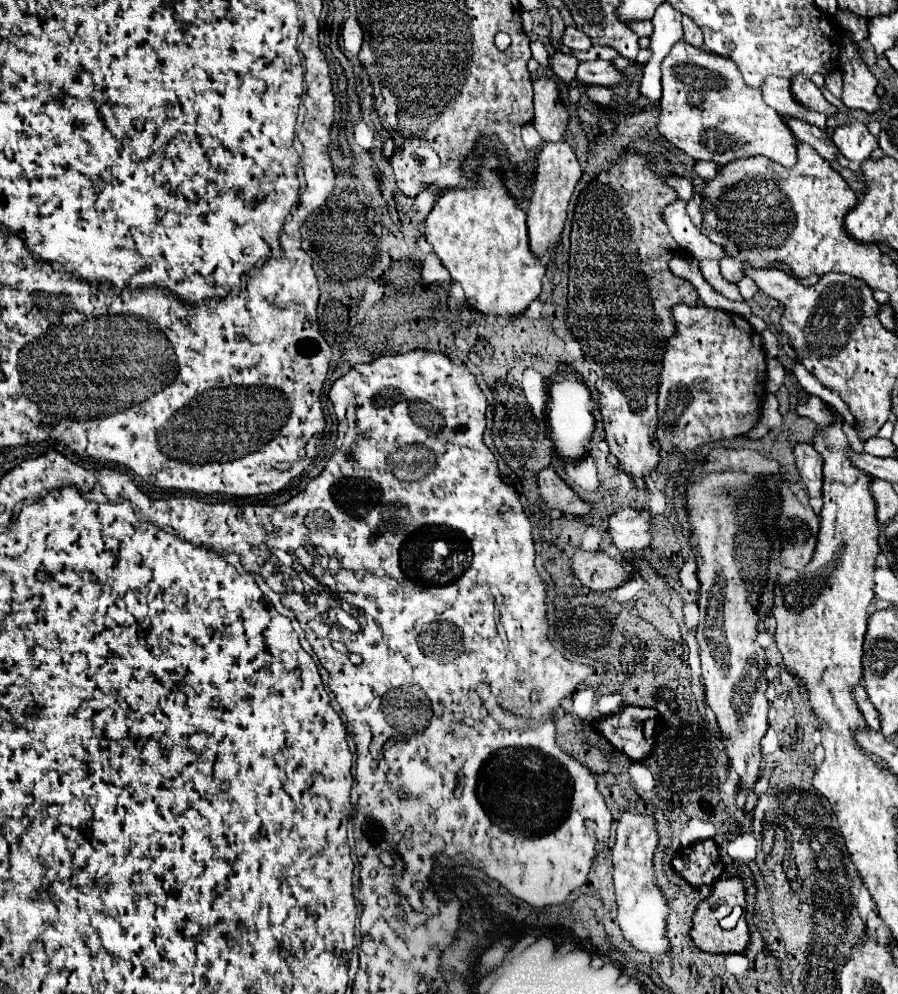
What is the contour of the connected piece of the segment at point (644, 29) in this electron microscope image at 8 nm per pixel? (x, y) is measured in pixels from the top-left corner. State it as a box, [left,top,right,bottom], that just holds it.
[629,20,653,37]

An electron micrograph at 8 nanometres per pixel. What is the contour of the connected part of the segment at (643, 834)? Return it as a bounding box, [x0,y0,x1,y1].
[612,810,670,958]

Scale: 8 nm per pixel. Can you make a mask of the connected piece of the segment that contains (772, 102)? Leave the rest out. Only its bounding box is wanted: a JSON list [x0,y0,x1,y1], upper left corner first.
[762,76,826,128]

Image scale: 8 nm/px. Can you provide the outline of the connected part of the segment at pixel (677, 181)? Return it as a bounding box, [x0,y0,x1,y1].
[670,178,694,202]

